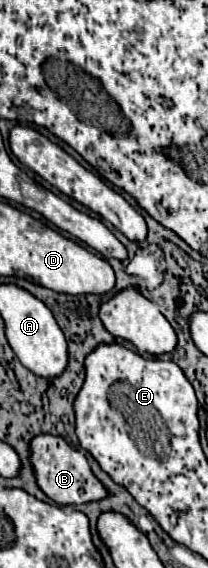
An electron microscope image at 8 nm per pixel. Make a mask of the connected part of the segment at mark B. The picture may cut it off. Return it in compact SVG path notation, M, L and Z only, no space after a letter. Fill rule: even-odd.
M36 435L30 441L30 463L36 475L38 487L60 505L78 505L86 501L98 501L106 495L102 483L92 475L86 457L70 447L62 437L56 435Z

